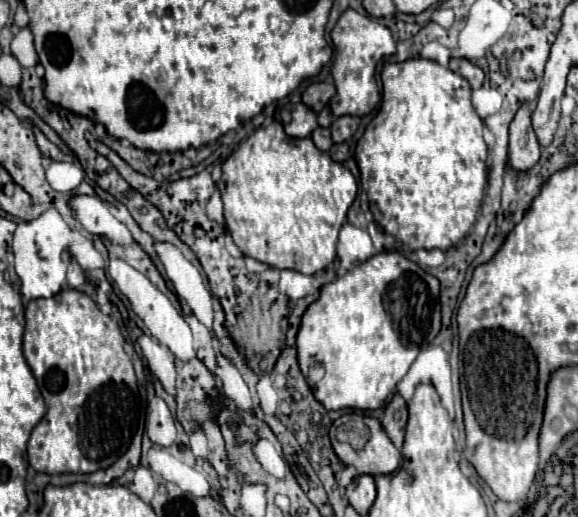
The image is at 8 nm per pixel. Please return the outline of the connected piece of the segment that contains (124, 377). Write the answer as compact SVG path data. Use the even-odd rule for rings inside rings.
M60 290L56 296L52 298L38 298L38 300L32 300L28 302L26 306L26 332L24 332L24 358L28 362L28 366L32 368L34 376L36 376L36 382L40 386L40 392L44 396L44 402L48 406L48 412L44 416L46 422L38 422L36 428L32 430L32 436L28 440L28 464L38 470L38 472L46 472L46 474L68 474L68 472L74 472L74 474L86 474L86 472L96 472L96 470L102 470L102 468L108 468L112 466L130 446L132 438L134 438L134 432L138 428L138 422L142 418L142 414L138 414L138 384L136 384L136 374L134 374L134 366L132 366L132 360L130 356L124 352L124 336L120 334L120 328L118 328L118 322L112 320L110 316L102 314L96 306L96 302L84 294L84 292L78 292L78 290Z

